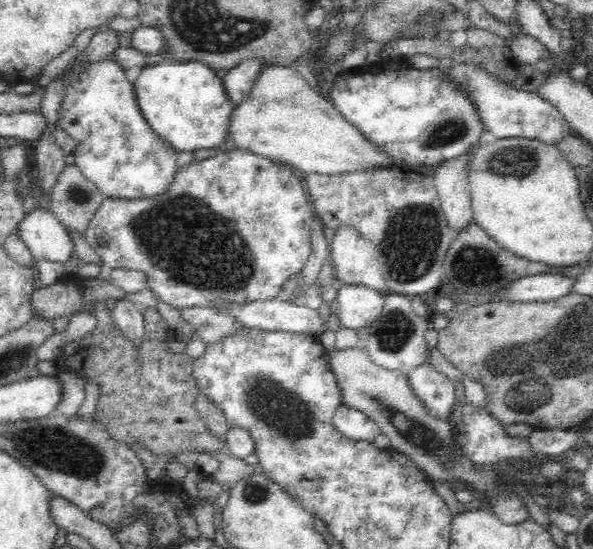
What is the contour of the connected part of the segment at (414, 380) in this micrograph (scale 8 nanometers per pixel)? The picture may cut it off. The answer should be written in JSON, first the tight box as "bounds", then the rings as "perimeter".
{"bounds":[407,350,455,421],"perimeter":[[[430,350],[421,365],[407,372],[411,392],[423,403],[424,409],[438,421],[451,421],[455,409],[455,384],[443,372],[434,368],[430,361]]]}

